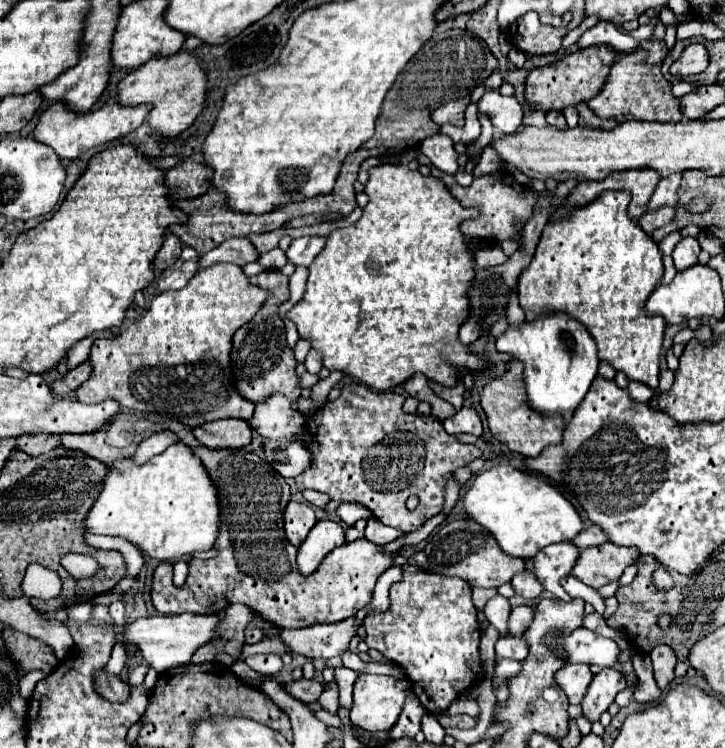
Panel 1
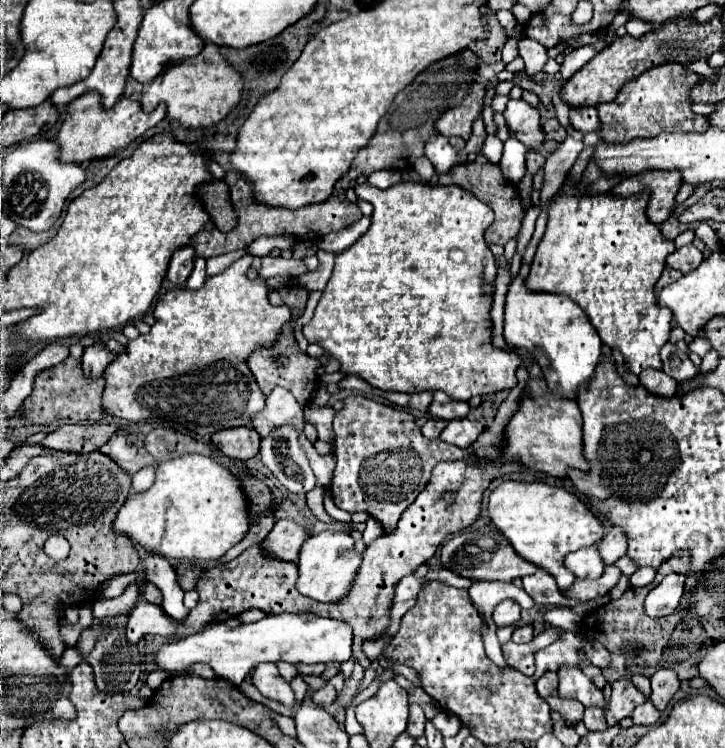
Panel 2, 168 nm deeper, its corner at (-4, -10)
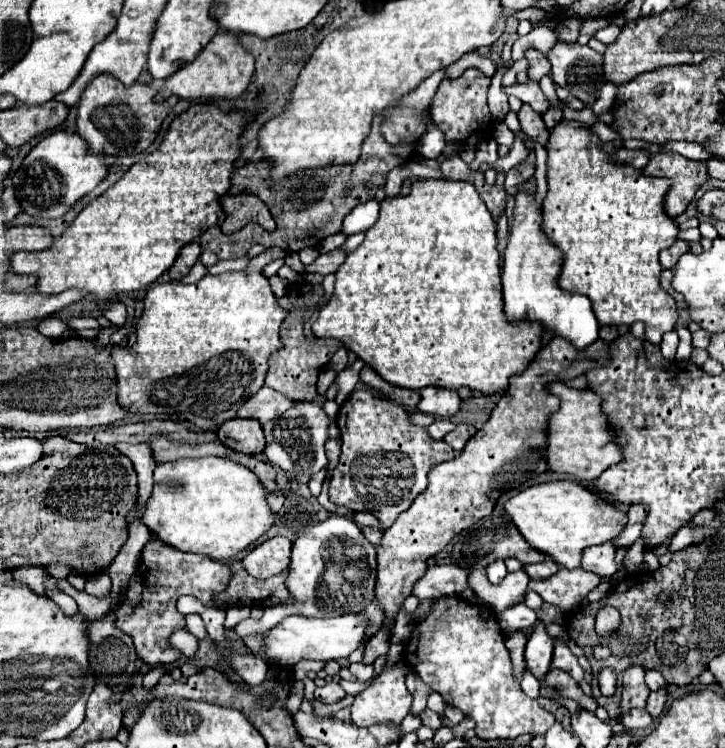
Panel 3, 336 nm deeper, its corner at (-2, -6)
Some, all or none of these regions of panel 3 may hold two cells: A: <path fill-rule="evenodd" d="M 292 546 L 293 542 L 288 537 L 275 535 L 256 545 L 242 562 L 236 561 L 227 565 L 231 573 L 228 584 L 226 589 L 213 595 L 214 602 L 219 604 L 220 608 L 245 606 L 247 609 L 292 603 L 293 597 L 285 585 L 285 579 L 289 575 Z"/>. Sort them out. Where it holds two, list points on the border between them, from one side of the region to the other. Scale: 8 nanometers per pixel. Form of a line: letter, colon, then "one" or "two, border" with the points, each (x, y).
A: two, border (241, 562), (241, 565), (248, 573), (258, 578), (266, 578), (288, 568)

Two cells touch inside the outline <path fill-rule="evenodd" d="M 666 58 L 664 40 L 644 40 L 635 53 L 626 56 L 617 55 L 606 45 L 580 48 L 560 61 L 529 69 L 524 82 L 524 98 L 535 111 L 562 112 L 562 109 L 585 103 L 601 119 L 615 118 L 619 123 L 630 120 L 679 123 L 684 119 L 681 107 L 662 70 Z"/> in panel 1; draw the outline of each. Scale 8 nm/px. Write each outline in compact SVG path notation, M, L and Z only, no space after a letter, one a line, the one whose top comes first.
M644 40L635 53L618 56L610 67L602 90L585 105L601 119L615 118L619 123L647 121L679 123L683 120L678 99L672 94L672 84L664 79L662 70L667 58L665 41Z
M606 45L580 48L560 58L560 61L532 67L524 82L524 98L528 106L535 111L562 112L562 109L575 108L578 104L588 102L602 90L610 67L619 55Z

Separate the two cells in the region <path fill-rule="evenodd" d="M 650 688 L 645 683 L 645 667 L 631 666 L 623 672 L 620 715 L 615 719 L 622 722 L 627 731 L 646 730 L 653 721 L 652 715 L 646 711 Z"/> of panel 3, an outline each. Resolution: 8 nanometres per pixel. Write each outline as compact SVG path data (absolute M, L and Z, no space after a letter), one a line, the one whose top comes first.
M631 666L623 672L622 676L622 694L620 701L620 715L615 719L621 722L622 715L635 708L646 708L650 688L645 683L645 667Z
M635 708L631 711L627 711L622 715L621 722L627 731L634 732L632 729L640 729L639 732L646 730L653 721L652 715L645 708Z

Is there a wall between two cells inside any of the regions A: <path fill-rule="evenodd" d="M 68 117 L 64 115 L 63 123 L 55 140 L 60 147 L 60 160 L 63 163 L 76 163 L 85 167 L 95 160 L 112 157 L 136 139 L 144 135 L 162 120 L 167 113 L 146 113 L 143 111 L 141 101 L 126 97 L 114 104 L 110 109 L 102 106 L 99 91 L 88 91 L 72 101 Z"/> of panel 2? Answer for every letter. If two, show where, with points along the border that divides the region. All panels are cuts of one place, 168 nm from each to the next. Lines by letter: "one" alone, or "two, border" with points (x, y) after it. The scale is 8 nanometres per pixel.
A: one

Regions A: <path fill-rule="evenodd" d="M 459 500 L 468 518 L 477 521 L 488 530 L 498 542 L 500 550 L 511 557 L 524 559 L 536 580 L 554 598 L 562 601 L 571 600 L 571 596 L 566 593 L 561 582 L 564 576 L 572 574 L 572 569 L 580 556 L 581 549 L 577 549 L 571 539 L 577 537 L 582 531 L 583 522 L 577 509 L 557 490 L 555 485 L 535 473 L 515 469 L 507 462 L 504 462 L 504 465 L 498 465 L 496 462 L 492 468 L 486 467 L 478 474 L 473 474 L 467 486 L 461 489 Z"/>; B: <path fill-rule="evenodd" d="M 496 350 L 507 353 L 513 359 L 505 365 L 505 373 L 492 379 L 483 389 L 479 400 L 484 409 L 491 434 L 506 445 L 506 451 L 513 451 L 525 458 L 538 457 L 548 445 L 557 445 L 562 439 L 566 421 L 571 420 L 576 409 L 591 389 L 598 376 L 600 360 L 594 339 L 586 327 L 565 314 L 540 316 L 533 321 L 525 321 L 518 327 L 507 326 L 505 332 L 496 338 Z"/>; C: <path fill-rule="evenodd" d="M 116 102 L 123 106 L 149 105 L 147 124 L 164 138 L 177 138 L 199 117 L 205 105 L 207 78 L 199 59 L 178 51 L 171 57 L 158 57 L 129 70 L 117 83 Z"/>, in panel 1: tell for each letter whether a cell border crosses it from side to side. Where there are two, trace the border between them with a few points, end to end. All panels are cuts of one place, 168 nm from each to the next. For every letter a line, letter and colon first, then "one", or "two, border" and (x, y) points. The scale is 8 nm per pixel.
A: two, border (570, 541), (563, 540), (548, 544), (536, 552), (527, 562)
B: two, border (513, 359), (515, 358), (522, 366), (527, 404), (543, 416), (559, 415), (565, 421)
C: one

